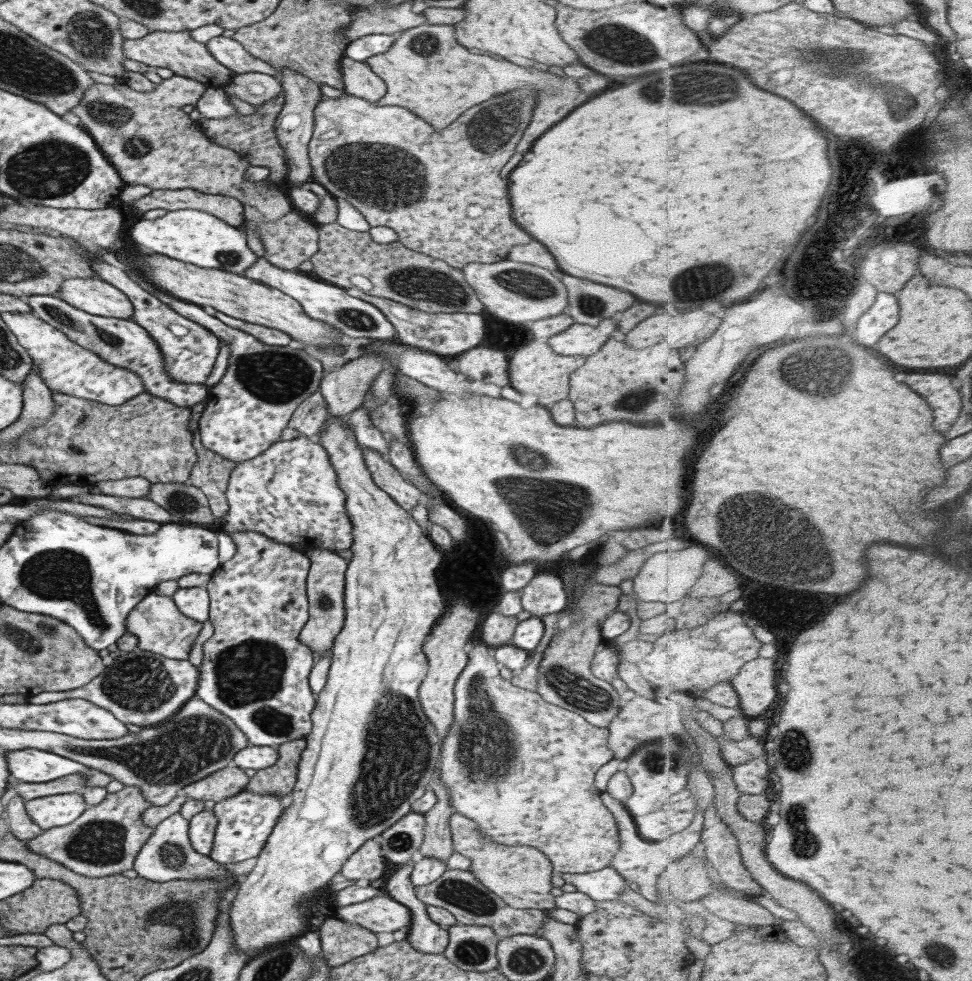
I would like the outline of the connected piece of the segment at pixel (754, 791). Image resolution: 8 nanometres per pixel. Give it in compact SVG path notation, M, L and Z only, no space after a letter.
M761 756L734 767L734 782L745 795L763 795L771 786L769 773L772 771L765 756Z

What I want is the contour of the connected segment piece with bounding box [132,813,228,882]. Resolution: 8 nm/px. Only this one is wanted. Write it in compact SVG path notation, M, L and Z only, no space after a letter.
M179 813L171 814L160 826L153 828L152 836L135 855L132 869L139 877L150 881L167 882L170 880L196 880L196 878L214 878L222 880L228 872L224 865L198 854L191 848L188 840L188 820Z

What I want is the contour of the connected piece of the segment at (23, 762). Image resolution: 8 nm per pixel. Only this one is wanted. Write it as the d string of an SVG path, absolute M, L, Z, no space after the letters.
M35 748L7 751L6 759L8 775L19 783L50 783L73 774L85 777L85 787L104 788L111 781L107 773Z

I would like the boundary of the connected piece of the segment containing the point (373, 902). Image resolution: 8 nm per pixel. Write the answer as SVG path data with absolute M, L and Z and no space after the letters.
M378 894L365 902L335 908L330 913L345 923L359 925L368 931L395 932L410 924L410 910L388 894Z

